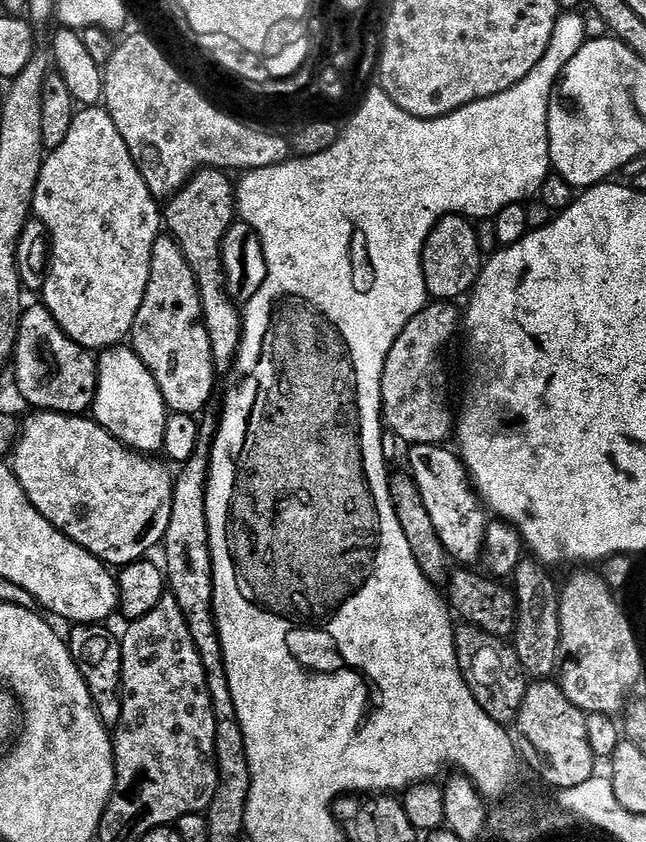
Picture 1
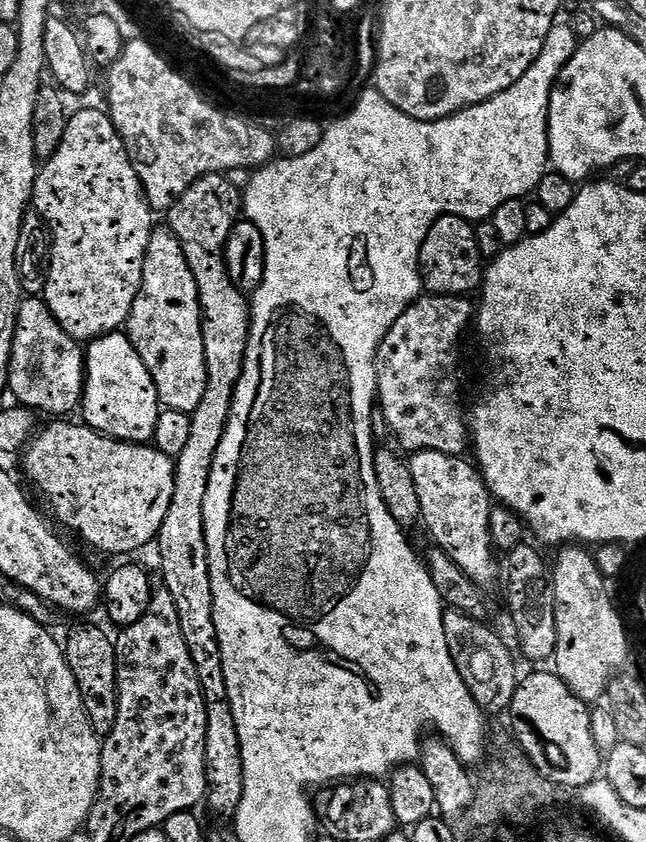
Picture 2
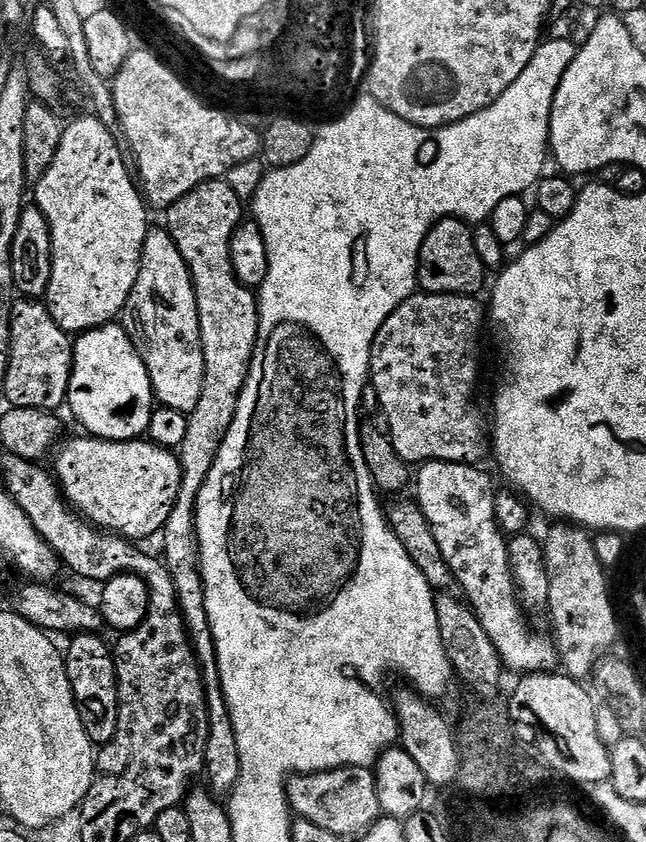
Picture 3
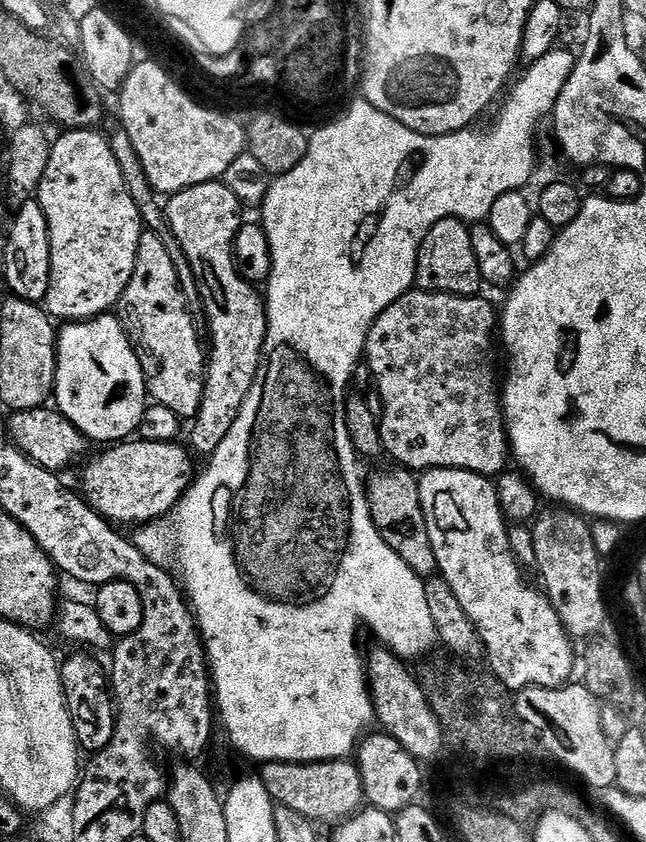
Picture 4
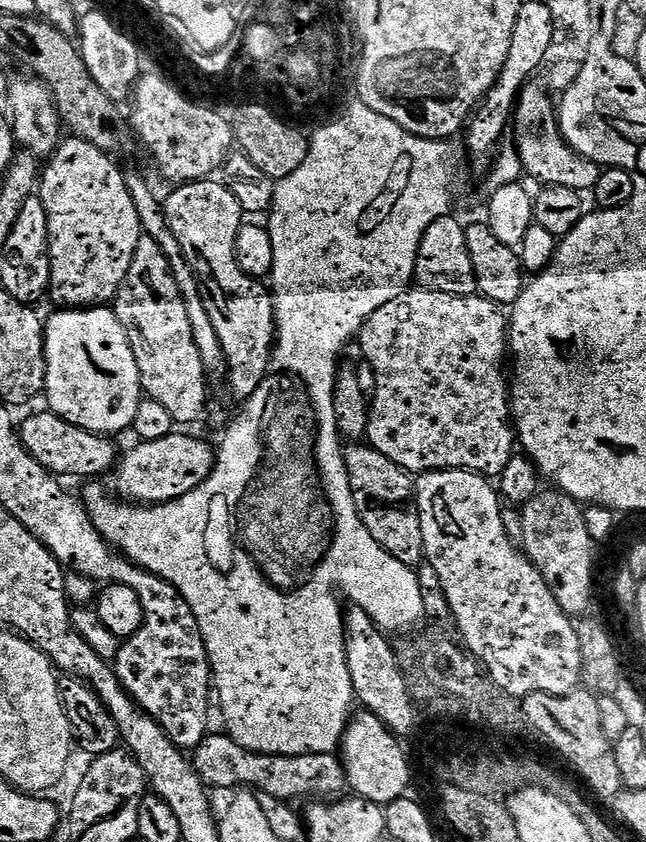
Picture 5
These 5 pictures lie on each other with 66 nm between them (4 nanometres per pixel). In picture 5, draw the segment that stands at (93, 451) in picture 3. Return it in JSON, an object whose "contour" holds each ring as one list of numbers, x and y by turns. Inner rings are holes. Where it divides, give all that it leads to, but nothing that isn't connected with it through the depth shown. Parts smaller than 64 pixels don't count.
{"contour":[[173,431,171,435,157,441,137,443,128,453,123,453,118,464,120,472,121,497,141,506,169,504,171,500,190,494,202,482,206,482,216,467,217,453,204,440,183,436,183,431]]}

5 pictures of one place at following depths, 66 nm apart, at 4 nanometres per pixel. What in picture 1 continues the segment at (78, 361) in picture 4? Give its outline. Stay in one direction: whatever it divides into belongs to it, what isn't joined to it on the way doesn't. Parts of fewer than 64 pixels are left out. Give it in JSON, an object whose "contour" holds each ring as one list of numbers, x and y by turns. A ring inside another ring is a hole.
{"contour":[[128,346,106,348,99,353,96,366,96,395,90,409,97,424,109,432,115,440,141,454,156,454,163,449,163,430,166,428,166,405,154,378,139,356]]}

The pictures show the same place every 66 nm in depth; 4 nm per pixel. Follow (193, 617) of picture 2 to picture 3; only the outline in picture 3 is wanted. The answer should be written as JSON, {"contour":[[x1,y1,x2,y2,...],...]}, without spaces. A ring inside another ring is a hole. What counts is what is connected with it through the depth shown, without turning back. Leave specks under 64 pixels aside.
{"contour":[[227,179,208,180,199,184,190,194,167,209,166,227,186,266,192,275,192,285,196,287,196,305,200,311,201,346,204,355,204,381,198,406,187,413,186,438,178,449,182,482,178,498,164,523,164,553,162,559,174,580,174,590,178,594,178,606,188,631,188,641,200,666,200,677,204,679,204,697,208,715,208,733,204,747,203,775,208,775,207,787,217,797,224,798,231,793,238,782,240,759,238,758,238,738,234,738,234,722,230,722,230,710,220,681,218,658,214,646,214,634,210,630,210,616,206,614,206,592,200,573,200,549,196,543,196,503,198,494,216,461,222,442,234,422,238,410,240,392,248,380,252,365,252,355,256,353,260,305,258,296,251,287,244,285,236,277,232,265,231,240,236,228,242,223,240,216,240,196,228,185]]}

